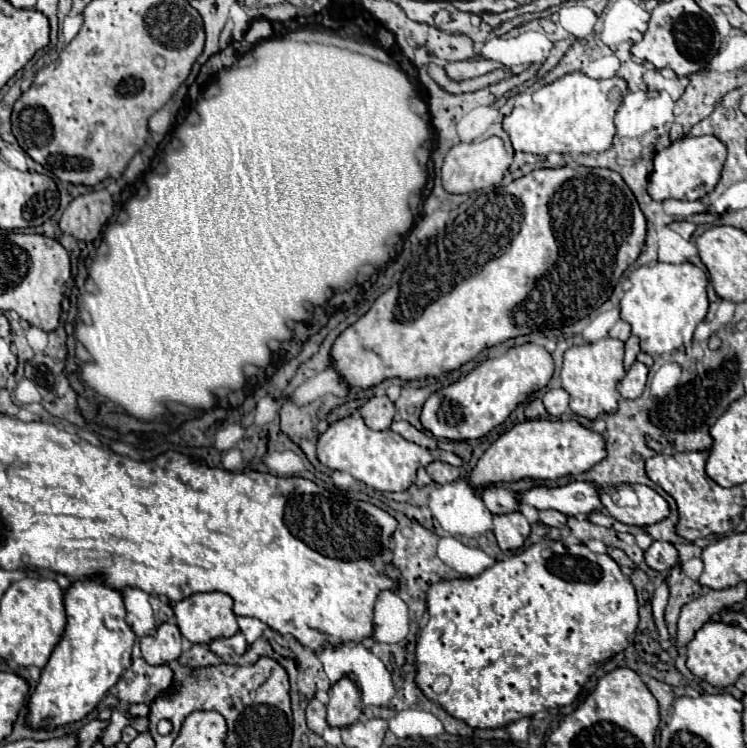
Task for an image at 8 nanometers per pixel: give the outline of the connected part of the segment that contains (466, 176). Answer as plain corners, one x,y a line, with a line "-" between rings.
489,137
485,141
457,143
445,157
443,163
443,187
447,193
469,193
475,189
485,189
497,185
503,179
505,169
511,165
513,155
505,151
503,139

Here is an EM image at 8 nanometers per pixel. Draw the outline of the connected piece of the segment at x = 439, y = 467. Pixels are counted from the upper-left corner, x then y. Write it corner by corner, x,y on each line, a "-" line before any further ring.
433,461
425,469
433,477
433,481
441,483
441,485
443,483
451,483
451,481
455,481
459,477
459,469
453,467
453,465
449,465
449,463
443,463
443,461

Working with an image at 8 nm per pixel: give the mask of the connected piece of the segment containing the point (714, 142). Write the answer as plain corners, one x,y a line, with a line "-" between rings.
687,135
683,139
677,139
669,147
655,153
655,159
653,159
655,167
649,177
649,195
655,201
703,199
715,189
721,177
721,169
725,165
725,157
727,157
727,149
717,137
711,137
711,135
689,137

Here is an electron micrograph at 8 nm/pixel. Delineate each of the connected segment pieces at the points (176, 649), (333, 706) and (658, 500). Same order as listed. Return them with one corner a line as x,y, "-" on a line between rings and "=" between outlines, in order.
165,621
159,625
159,629
155,629
155,635
143,637
139,643
145,661
151,665
161,665
171,663
181,655
181,641
183,635
179,633
179,627
=
349,677
331,685
327,701
327,721
331,727
347,727
355,723
361,715
363,703
359,697
359,687
=
633,485
633,491
635,491
637,497
639,497
637,509
615,505
615,503
611,501
607,489
601,489
603,509
605,509
611,517
615,517
619,523
639,525
639,527
657,523
657,521
661,521
661,519
665,519
665,517
669,515
669,505
667,505
667,501
665,501
657,491
653,491
653,489
647,487
647,485

